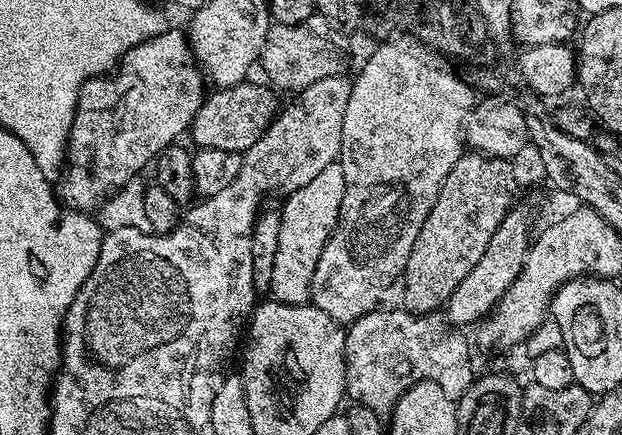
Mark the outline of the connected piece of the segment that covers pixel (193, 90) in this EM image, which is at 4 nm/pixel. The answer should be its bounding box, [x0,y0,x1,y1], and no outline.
[59,27,207,211]

